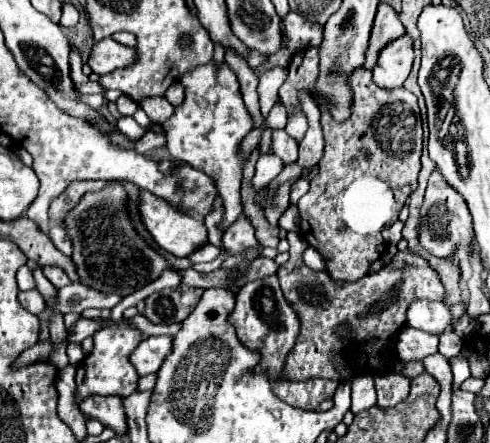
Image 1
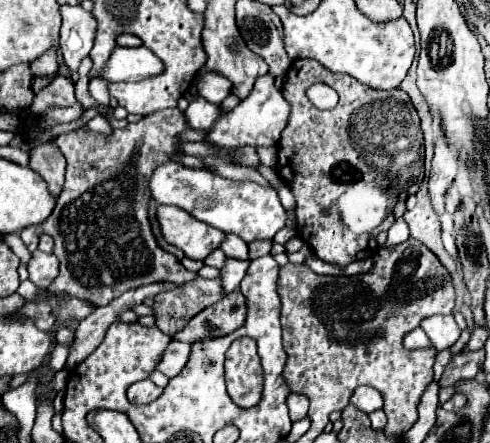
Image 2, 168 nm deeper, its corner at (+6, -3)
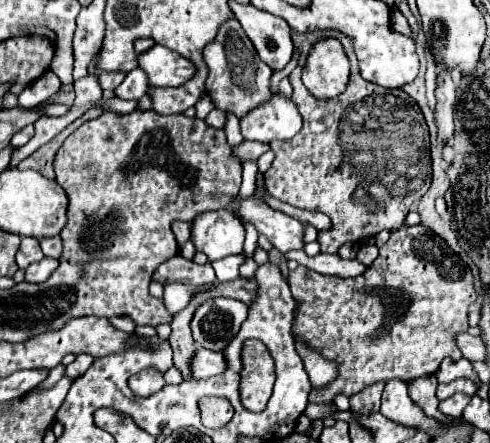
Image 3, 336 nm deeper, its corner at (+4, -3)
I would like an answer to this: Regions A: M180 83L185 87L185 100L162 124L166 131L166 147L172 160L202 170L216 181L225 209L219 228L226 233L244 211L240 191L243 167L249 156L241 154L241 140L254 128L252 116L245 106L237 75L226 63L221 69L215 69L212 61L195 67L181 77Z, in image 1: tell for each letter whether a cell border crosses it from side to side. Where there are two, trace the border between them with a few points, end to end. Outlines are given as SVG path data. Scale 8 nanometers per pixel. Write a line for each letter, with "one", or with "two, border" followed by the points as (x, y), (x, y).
A: one

